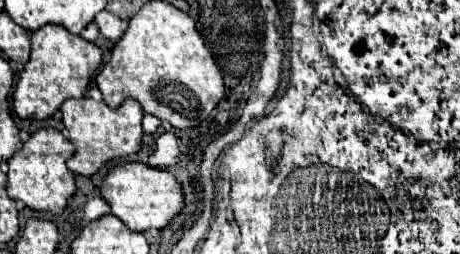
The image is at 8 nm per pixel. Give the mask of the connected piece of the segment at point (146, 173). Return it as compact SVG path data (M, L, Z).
M123 163L115 167L103 181L101 187L103 199L111 205L111 213L119 217L133 231L165 229L185 207L181 183L173 173L165 169L155 169L145 163Z

